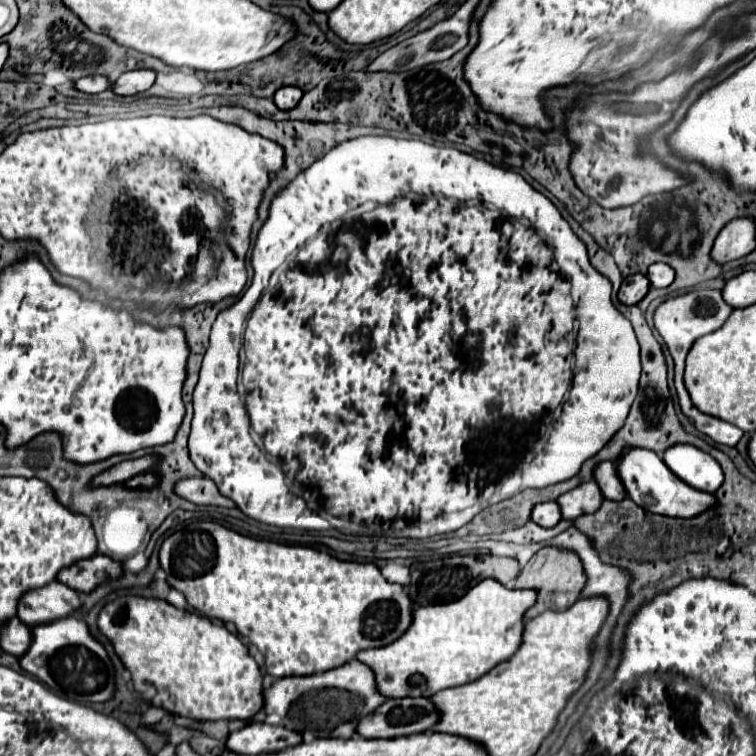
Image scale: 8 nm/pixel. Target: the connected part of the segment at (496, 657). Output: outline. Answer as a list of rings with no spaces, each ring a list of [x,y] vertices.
[[[484,579],[458,601],[414,607],[414,625],[406,631],[406,637],[382,649],[366,649],[358,653],[358,659],[374,669],[378,689],[382,689],[386,697],[432,697],[442,689],[472,683],[498,663],[514,657],[524,639],[524,613],[536,603],[536,597],[536,589],[516,589],[500,585],[496,579]]]

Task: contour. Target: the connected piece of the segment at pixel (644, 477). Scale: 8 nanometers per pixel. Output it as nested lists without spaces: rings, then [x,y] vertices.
[[[644,447],[624,449],[616,461],[616,469],[618,469],[620,481],[624,483],[628,497],[650,513],[670,515],[670,517],[692,517],[714,505],[714,497],[710,493],[704,493],[686,485],[682,479],[670,473],[666,463],[650,449],[644,449]]]

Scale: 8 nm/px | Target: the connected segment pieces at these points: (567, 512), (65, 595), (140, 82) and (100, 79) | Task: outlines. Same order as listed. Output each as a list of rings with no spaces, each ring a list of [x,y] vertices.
[[[594,481],[580,483],[576,489],[560,495],[556,501],[560,505],[564,519],[576,519],[584,513],[594,513],[602,503],[602,493]]]
[[[52,581],[50,585],[36,589],[36,593],[26,593],[26,597],[22,597],[22,605],[18,605],[18,619],[36,627],[70,617],[80,607],[82,599],[78,591],[60,581]]]
[[[136,69],[136,71],[128,71],[124,73],[118,81],[114,81],[112,89],[118,95],[136,95],[142,93],[146,89],[150,89],[156,81],[156,71],[152,69]]]
[[[90,75],[90,77],[82,77],[76,81],[76,87],[84,93],[100,93],[100,91],[106,91],[110,89],[112,81],[104,75]]]

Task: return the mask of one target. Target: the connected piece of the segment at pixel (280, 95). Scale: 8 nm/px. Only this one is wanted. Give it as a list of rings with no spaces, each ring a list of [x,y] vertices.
[[[280,87],[274,95],[274,103],[280,109],[294,109],[300,99],[302,99],[302,89],[298,87]]]

